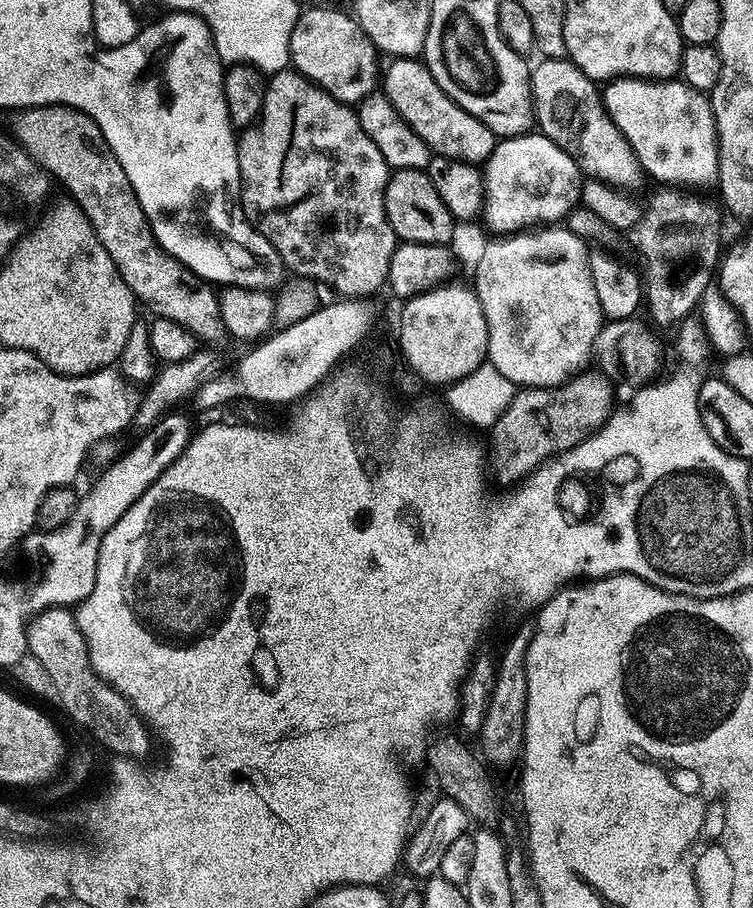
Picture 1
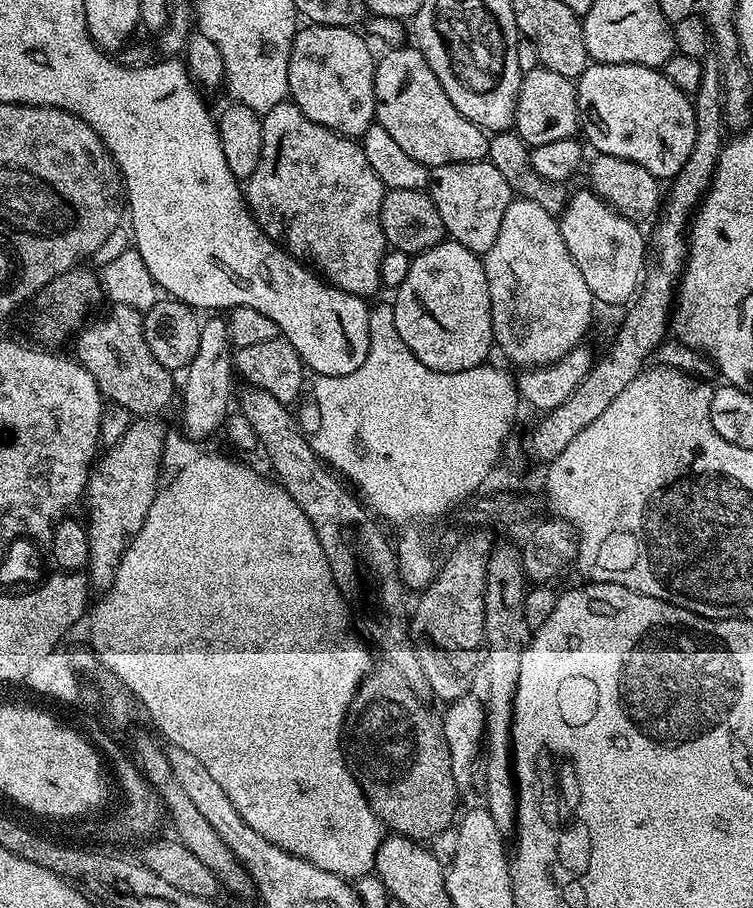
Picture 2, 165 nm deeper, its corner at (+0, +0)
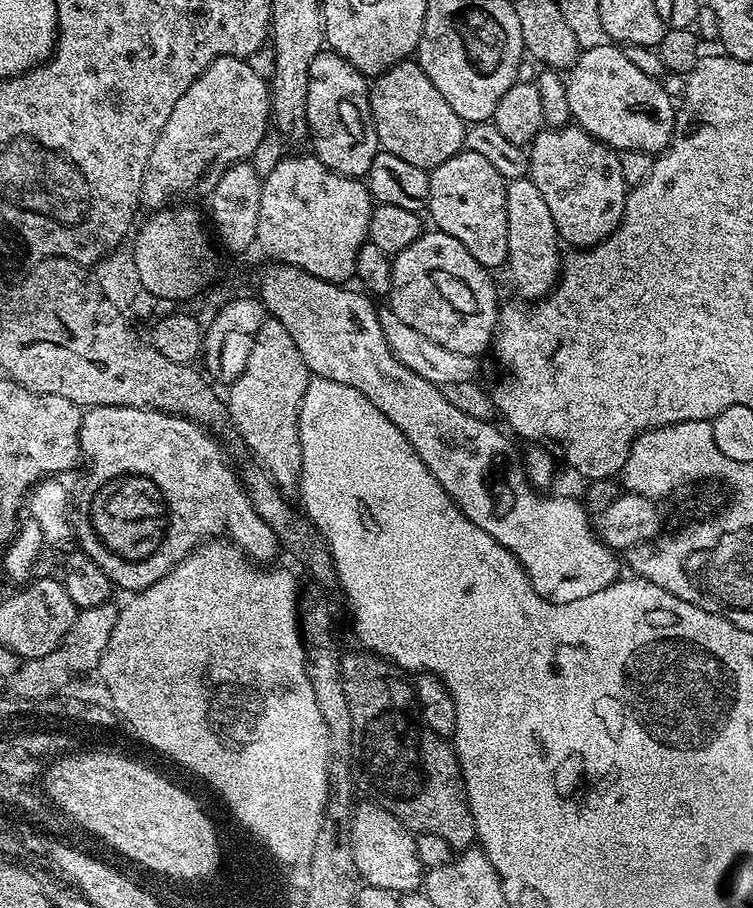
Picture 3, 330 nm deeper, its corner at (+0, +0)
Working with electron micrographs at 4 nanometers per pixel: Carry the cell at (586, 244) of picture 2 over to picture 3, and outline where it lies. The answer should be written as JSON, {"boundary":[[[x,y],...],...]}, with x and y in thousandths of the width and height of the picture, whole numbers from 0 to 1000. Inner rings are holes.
{"boundary":[[[728,139],[705,151],[701,169],[700,193],[714,205],[714,214],[736,240],[738,259],[754,271],[785,271],[802,264],[823,250],[829,235],[831,204],[826,196],[826,178],[819,164],[789,153],[768,139]]]}

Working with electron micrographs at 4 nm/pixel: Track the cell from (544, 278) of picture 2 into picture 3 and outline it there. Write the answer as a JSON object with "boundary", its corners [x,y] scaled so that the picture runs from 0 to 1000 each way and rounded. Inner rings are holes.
{"boundary":[[[704,196],[673,199],[672,209],[672,262],[675,263],[675,290],[672,300],[680,303],[680,313],[696,326],[724,327],[737,316],[746,298],[746,265],[738,259],[736,240],[725,228],[714,205]]]}

